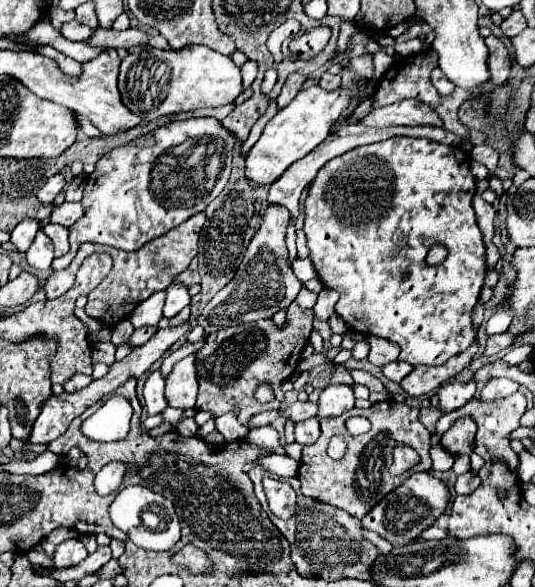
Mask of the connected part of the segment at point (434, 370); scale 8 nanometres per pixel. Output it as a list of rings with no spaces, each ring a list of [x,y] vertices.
[[[477,339],[471,343],[471,347],[467,347],[463,353],[451,357],[451,361],[443,363],[443,365],[435,365],[435,367],[427,367],[427,365],[419,365],[415,367],[403,381],[401,387],[411,395],[411,397],[421,397],[427,395],[431,391],[435,391],[437,387],[441,387],[443,383],[447,383],[449,379],[453,379],[459,371],[463,371],[471,359],[475,357],[475,353],[479,351],[479,343]]]

